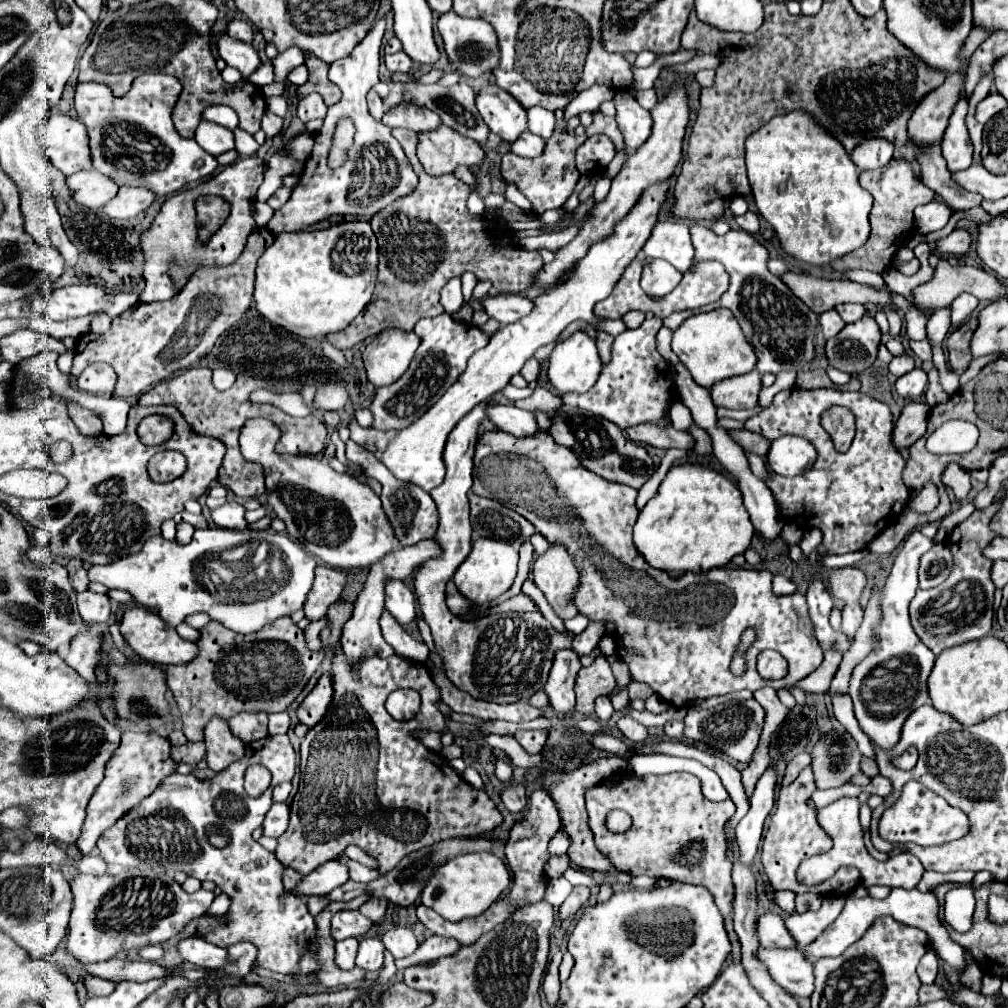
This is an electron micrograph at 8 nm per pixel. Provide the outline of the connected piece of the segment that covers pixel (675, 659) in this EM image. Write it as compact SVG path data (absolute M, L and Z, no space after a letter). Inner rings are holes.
M502 430L484 432L476 444L472 476L474 494L502 502L524 516L548 542L560 542L568 548L580 572L580 588L576 592L578 612L590 620L610 620L618 626L618 654L628 664L632 680L648 684L668 704L686 708L686 704L698 698L722 696L744 688L752 692L764 686L780 690L786 684L802 680L822 664L822 648L816 642L804 594L794 592L790 596L776 596L772 592L774 574L770 570L714 568L704 574L684 574L674 580L666 572L650 568L632 544L632 526L638 514L634 502L638 492L622 484L600 480L600 476L584 470L580 460L576 460L576 454L556 444L546 430L524 438ZM746 628L756 630L756 640L744 652L744 674L734 676L730 664ZM766 648L772 648L786 658L788 674L782 680L762 680L756 672L756 656Z

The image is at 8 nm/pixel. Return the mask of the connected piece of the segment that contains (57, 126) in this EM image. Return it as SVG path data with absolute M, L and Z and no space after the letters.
M64 114L48 116L40 128L40 144L50 162L64 176L92 168L88 134L84 124L76 118Z

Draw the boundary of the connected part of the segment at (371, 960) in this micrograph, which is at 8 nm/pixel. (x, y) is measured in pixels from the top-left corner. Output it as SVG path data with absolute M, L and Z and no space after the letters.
M368 936L364 940L360 940L360 948L358 948L358 956L356 956L356 966L374 972L380 970L384 962L384 944L380 938L376 936Z

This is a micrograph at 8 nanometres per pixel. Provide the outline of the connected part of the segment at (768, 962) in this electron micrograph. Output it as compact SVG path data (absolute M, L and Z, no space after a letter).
M758 948L756 958L768 968L772 980L780 984L788 994L806 998L814 990L814 966L804 960L800 950L790 948Z

